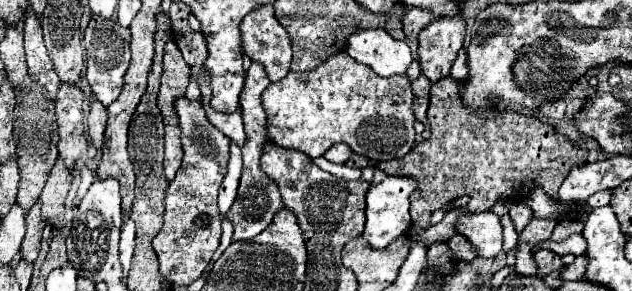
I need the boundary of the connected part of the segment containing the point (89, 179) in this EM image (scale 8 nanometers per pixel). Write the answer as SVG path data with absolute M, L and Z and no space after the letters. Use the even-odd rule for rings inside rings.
M84 166L83 169L81 169L81 185L79 185L79 188L75 197L75 201L74 201L75 207L79 205L79 203L87 193L93 181L94 181L94 177L92 176L92 172L89 169L87 169L86 166Z

